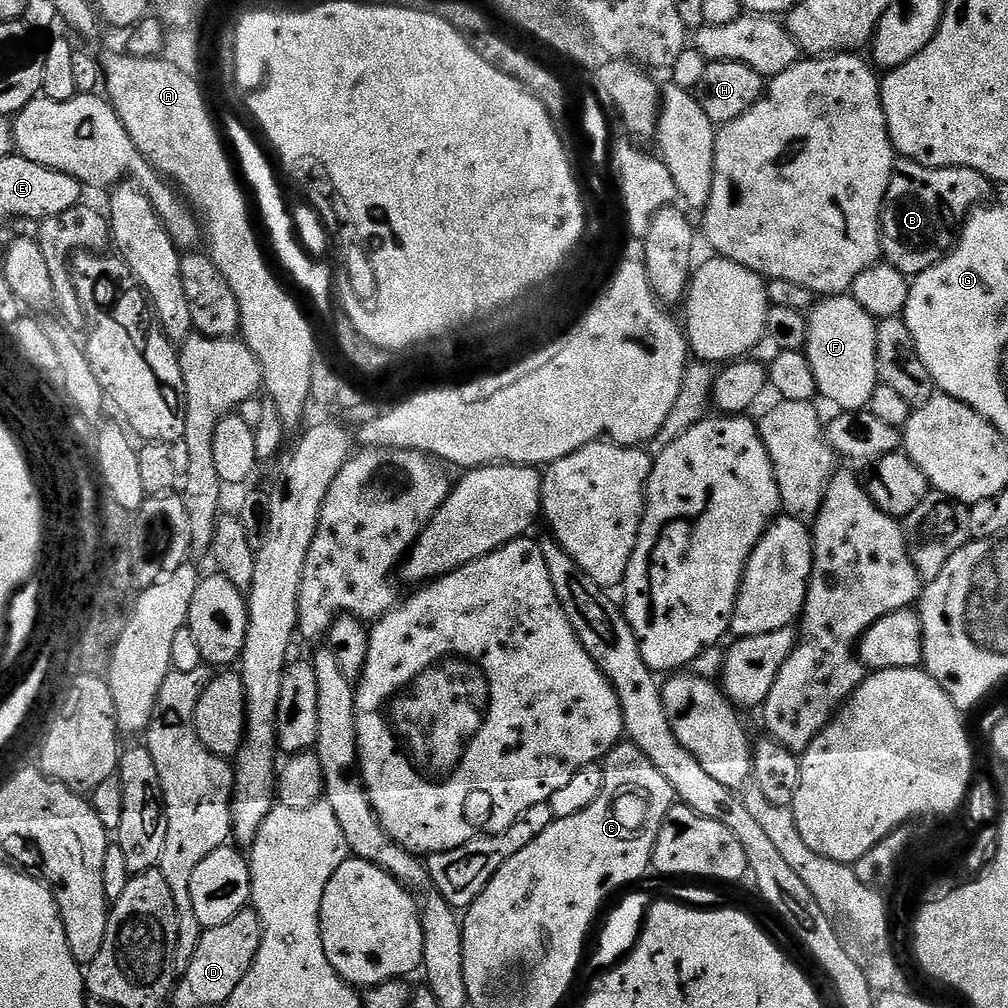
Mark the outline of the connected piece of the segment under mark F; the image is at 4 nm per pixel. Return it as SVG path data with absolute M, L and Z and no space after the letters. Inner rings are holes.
M850 294L821 299L807 313L808 347L806 355L814 370L816 391L825 396L840 412L867 409L874 390L881 383L876 349L878 321ZM820 304L820 305L819 305Z

